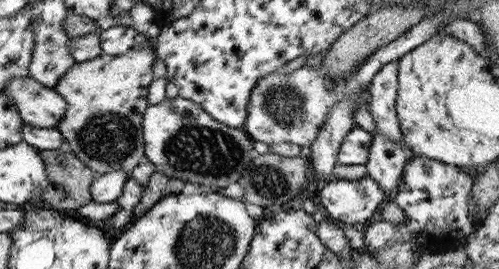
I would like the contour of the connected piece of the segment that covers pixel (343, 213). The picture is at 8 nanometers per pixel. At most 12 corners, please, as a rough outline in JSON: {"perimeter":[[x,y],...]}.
{"perimeter":[[366,176],[314,191],[319,208],[340,226],[367,223],[385,203]]}

